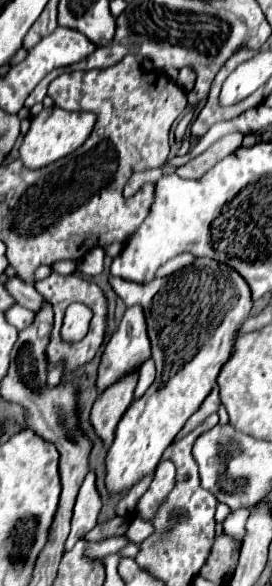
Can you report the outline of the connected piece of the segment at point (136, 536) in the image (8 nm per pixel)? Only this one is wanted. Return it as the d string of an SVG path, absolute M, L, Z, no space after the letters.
M134 518L130 523L125 537L133 543L141 543L154 533L153 526L140 518Z

